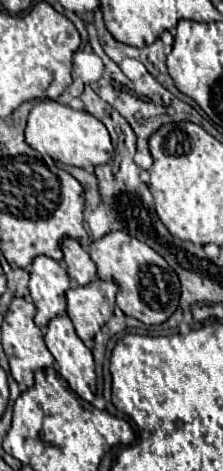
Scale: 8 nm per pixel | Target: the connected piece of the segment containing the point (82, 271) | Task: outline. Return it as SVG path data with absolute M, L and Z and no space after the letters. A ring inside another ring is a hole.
M64 239L62 251L64 251L66 269L68 269L68 275L72 281L76 281L78 285L88 285L90 281L96 279L94 261L90 259L88 251L84 251L80 247L80 243L76 239Z

